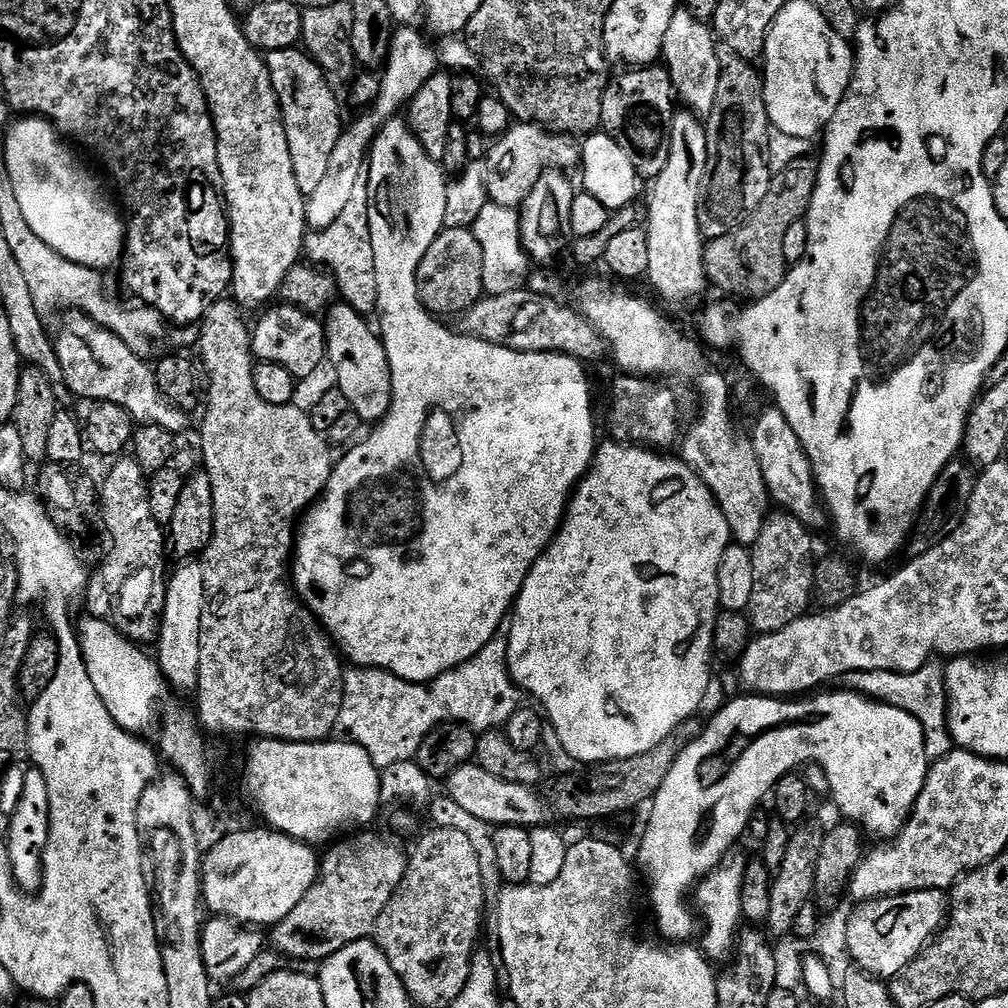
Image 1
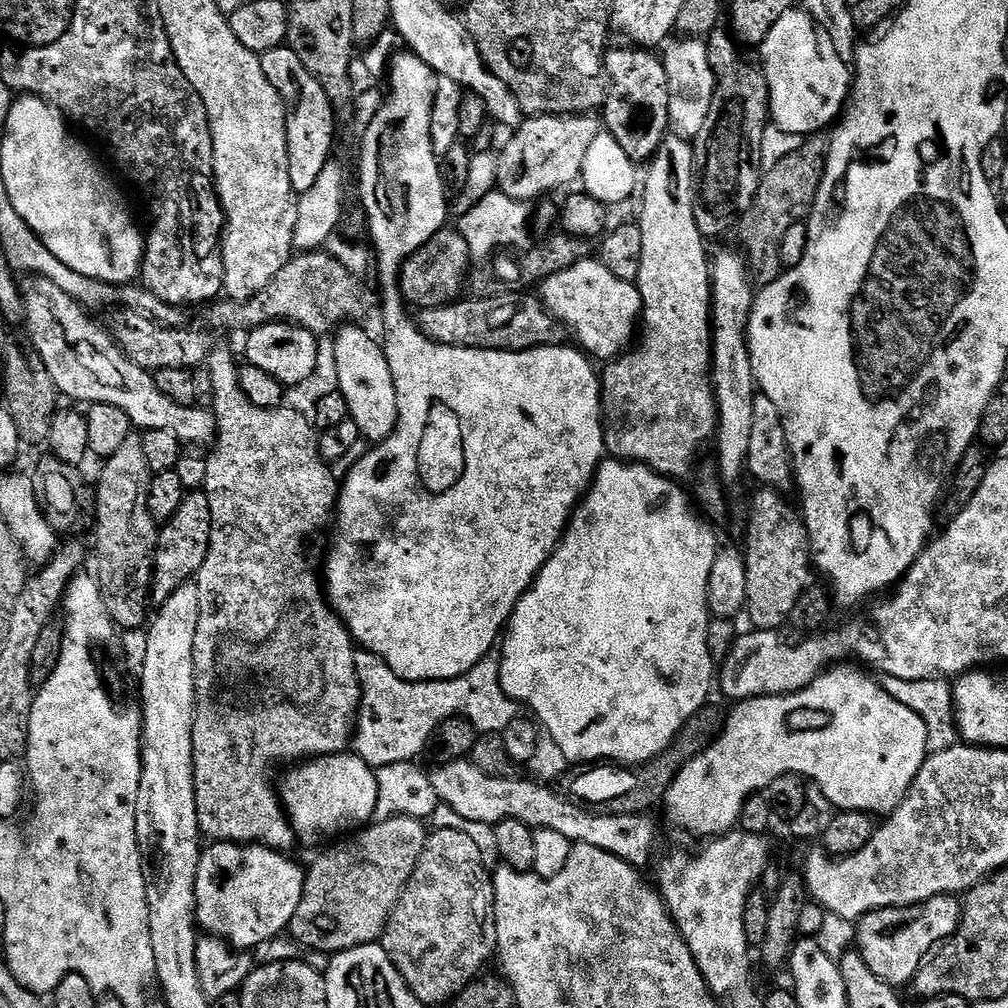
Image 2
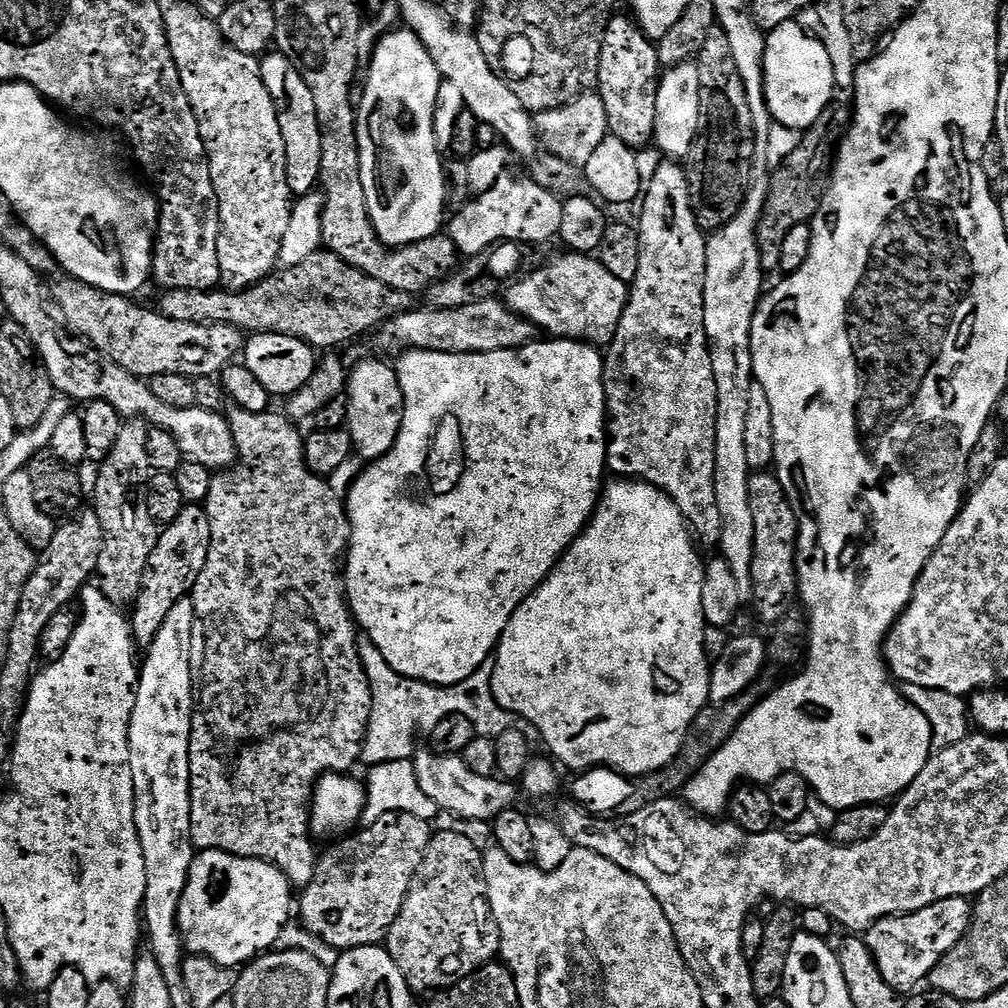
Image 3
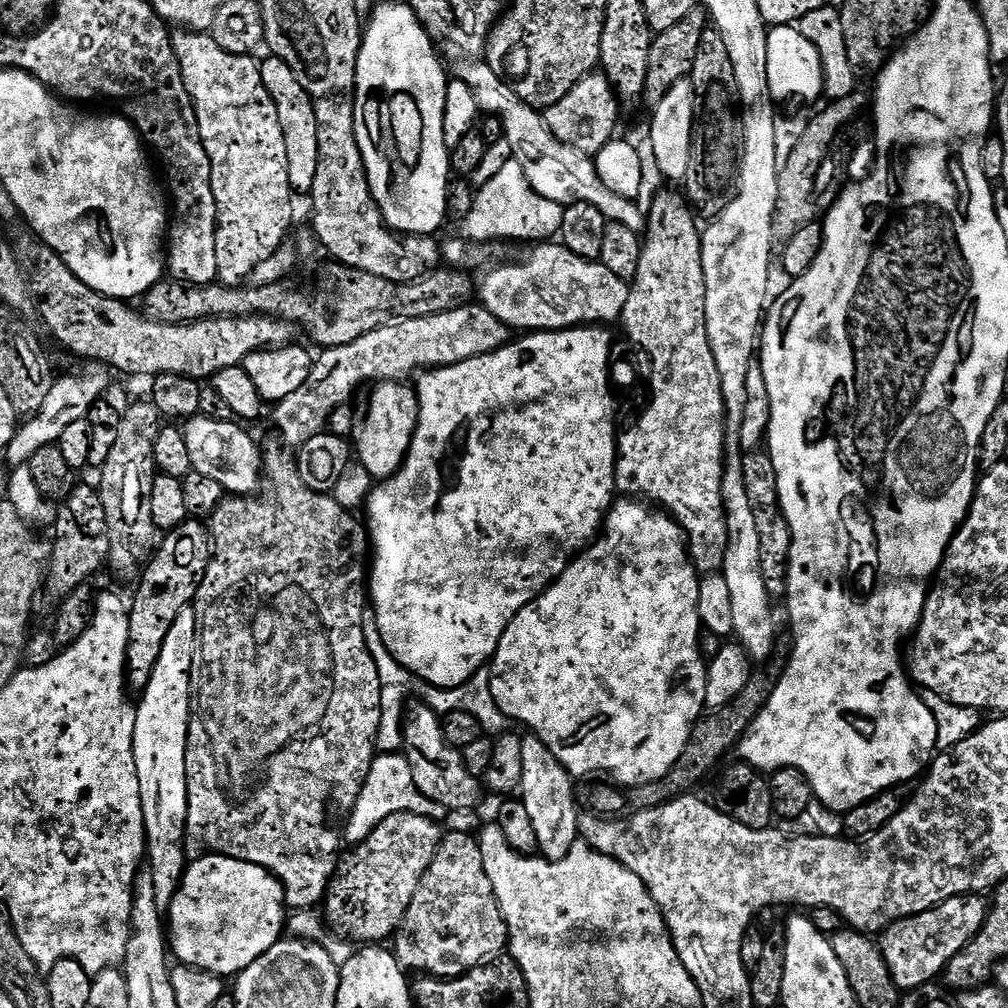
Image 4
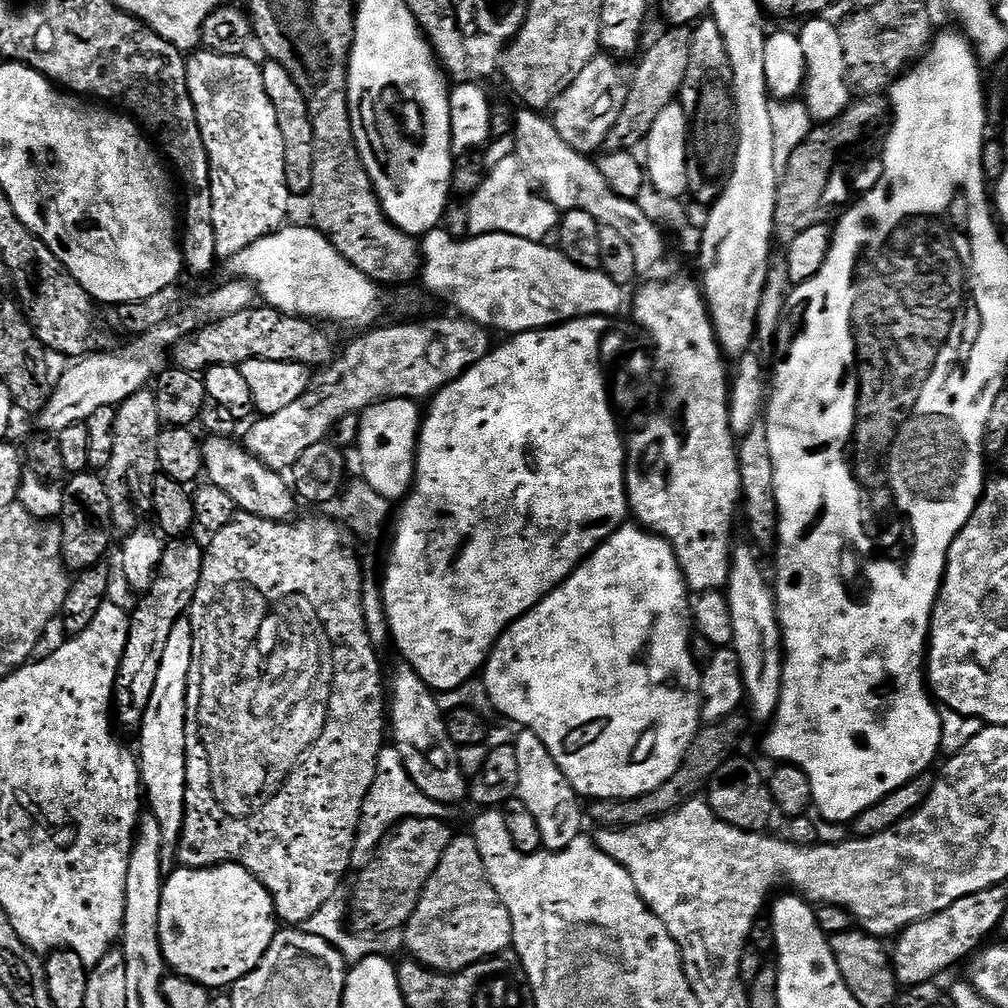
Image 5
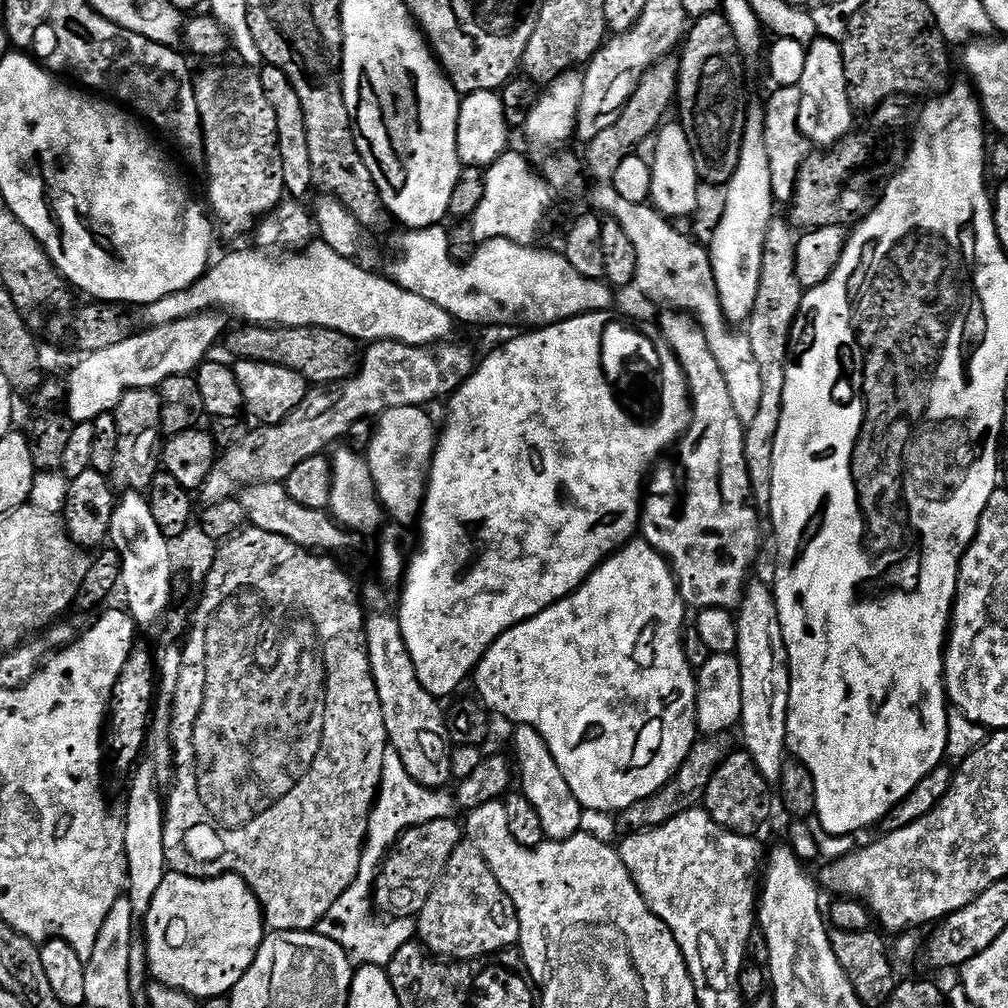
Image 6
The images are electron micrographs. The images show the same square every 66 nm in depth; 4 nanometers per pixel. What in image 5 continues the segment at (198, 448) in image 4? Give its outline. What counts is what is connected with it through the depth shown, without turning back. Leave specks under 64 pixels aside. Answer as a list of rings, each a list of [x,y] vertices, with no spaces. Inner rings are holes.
[[[212,436],[209,440],[203,441],[203,475],[207,483],[226,490],[226,494],[234,498],[240,512],[249,512],[267,520],[291,521],[297,515],[295,512],[296,504],[298,505],[298,497],[293,485],[281,473],[267,468],[262,461],[257,460],[247,448],[237,441],[236,444],[224,436]]]

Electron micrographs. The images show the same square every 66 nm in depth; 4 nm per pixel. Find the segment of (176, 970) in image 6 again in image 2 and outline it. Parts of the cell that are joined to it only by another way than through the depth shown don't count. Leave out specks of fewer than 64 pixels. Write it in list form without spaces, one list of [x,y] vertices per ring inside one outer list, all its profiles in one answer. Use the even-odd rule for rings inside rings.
[[[223,842],[213,843],[205,847],[200,854],[200,865],[198,866],[198,878],[196,879],[196,923],[209,936],[219,936],[221,940],[228,941],[237,950],[256,950],[267,945],[268,941],[281,935],[287,929],[288,924],[294,918],[298,902],[304,893],[305,869],[299,868],[291,859],[291,855],[283,852],[276,852],[272,848],[265,848],[263,844],[226,844]]]

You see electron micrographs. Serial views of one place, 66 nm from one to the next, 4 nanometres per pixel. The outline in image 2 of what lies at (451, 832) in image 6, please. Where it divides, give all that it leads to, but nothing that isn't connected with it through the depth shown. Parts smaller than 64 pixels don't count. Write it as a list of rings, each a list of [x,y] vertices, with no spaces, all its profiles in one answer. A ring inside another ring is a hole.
[[[415,816],[376,820],[355,834],[333,843],[329,852],[322,853],[313,862],[312,869],[309,867],[304,877],[304,893],[298,902],[296,913],[287,927],[292,939],[301,949],[313,948],[319,952],[335,954],[354,946],[375,944],[383,937],[390,914],[410,882],[412,871],[416,869],[418,858],[428,841],[429,829],[424,828],[424,824],[423,819]]]

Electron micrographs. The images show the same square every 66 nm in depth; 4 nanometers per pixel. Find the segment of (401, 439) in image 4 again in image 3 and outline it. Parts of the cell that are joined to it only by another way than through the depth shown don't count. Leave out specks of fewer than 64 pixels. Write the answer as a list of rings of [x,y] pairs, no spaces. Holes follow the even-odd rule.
[[[360,360],[356,365],[351,365],[350,371],[346,376],[346,397],[348,396],[348,423],[346,423],[346,429],[352,435],[353,446],[355,448],[355,455],[361,456],[365,462],[371,462],[374,460],[382,459],[389,450],[396,444],[396,439],[400,433],[400,427],[404,421],[404,395],[402,394],[402,386],[398,382],[396,377],[396,369],[391,363],[383,364],[380,360]]]

